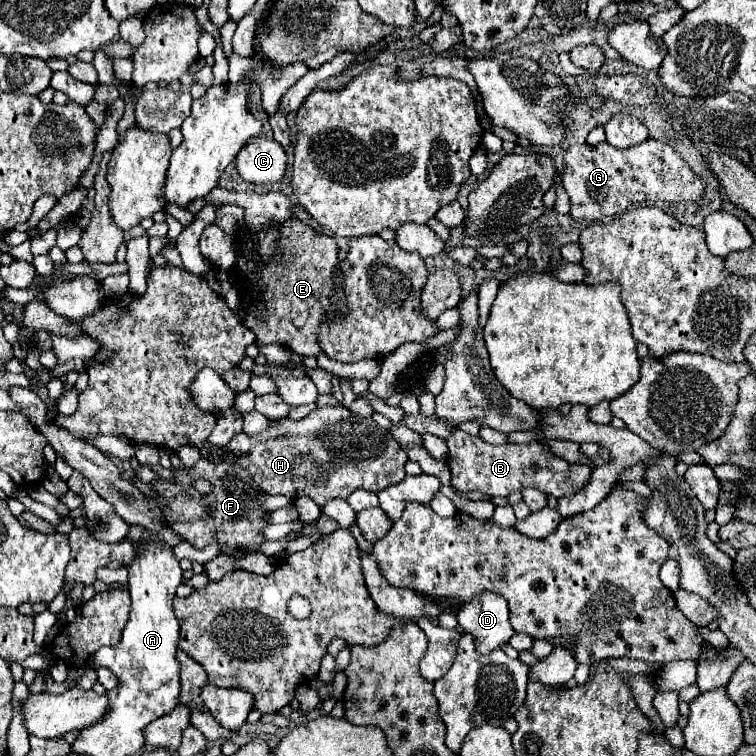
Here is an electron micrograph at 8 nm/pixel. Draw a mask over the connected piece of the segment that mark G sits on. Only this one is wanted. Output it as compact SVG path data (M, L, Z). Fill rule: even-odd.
M648 138L628 148L614 148L608 142L598 146L576 144L566 150L562 184L572 204L572 218L602 222L638 206L656 202L696 202L704 194L704 180L668 144Z

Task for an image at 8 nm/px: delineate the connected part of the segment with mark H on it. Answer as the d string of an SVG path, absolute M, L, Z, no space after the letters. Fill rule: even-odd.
M318 406L302 420L292 418L280 418L272 420L268 430L260 434L246 434L238 432L232 436L232 440L222 446L224 460L230 464L240 464L248 470L254 484L260 488L260 492L266 494L282 494L292 500L300 496L310 496L318 506L324 506L326 502L334 498L348 498L354 490L364 488L370 492L380 492L388 486L398 484L406 472L404 464L408 460L406 452L398 446L394 436L388 430L382 430L372 418L360 418L360 416L348 416L344 418L344 406Z

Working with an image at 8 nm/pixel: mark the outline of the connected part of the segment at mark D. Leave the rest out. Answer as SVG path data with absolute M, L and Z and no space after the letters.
M480 594L476 602L468 602L468 606L462 606L456 614L460 628L474 638L478 654L490 654L492 650L498 650L502 644L506 644L514 630L508 622L508 604L498 594Z

